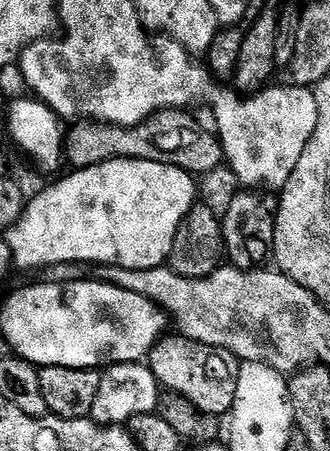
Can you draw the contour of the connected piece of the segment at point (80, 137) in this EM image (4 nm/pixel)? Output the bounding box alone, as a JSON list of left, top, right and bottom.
[66,110,218,172]

